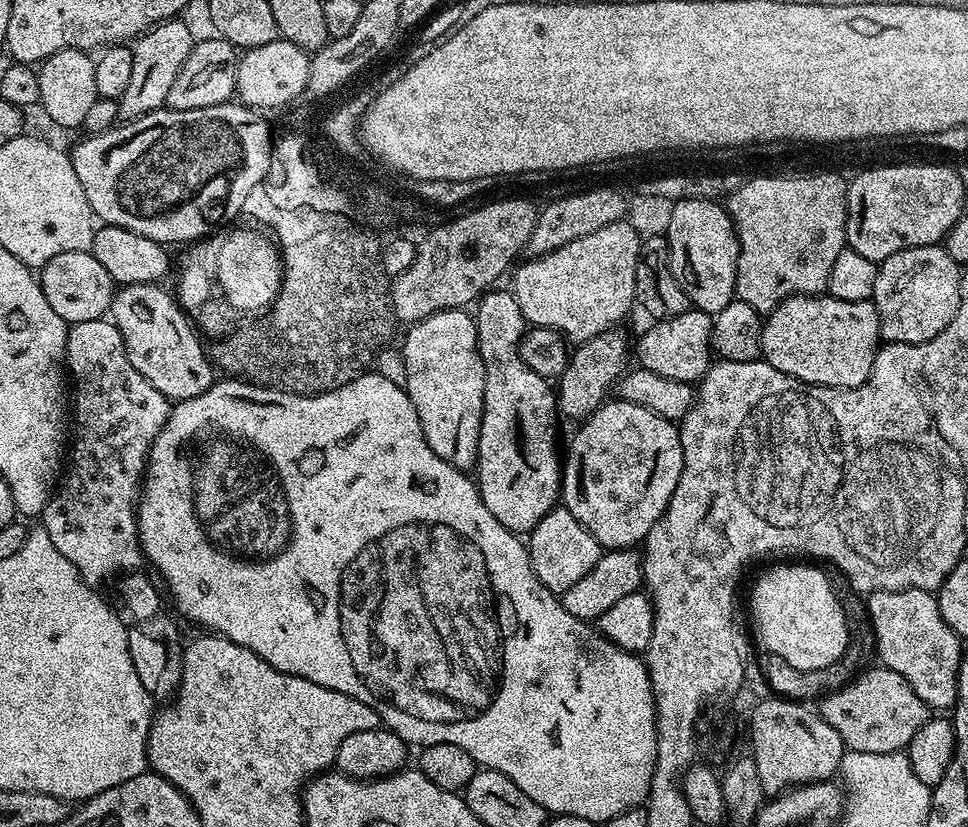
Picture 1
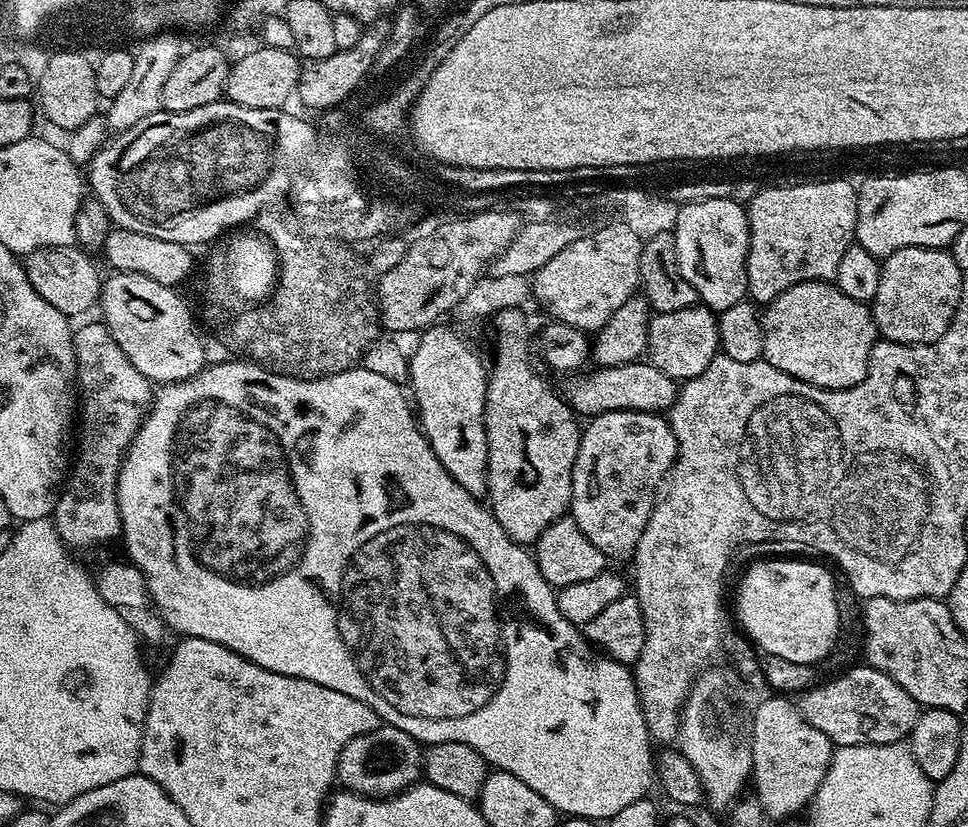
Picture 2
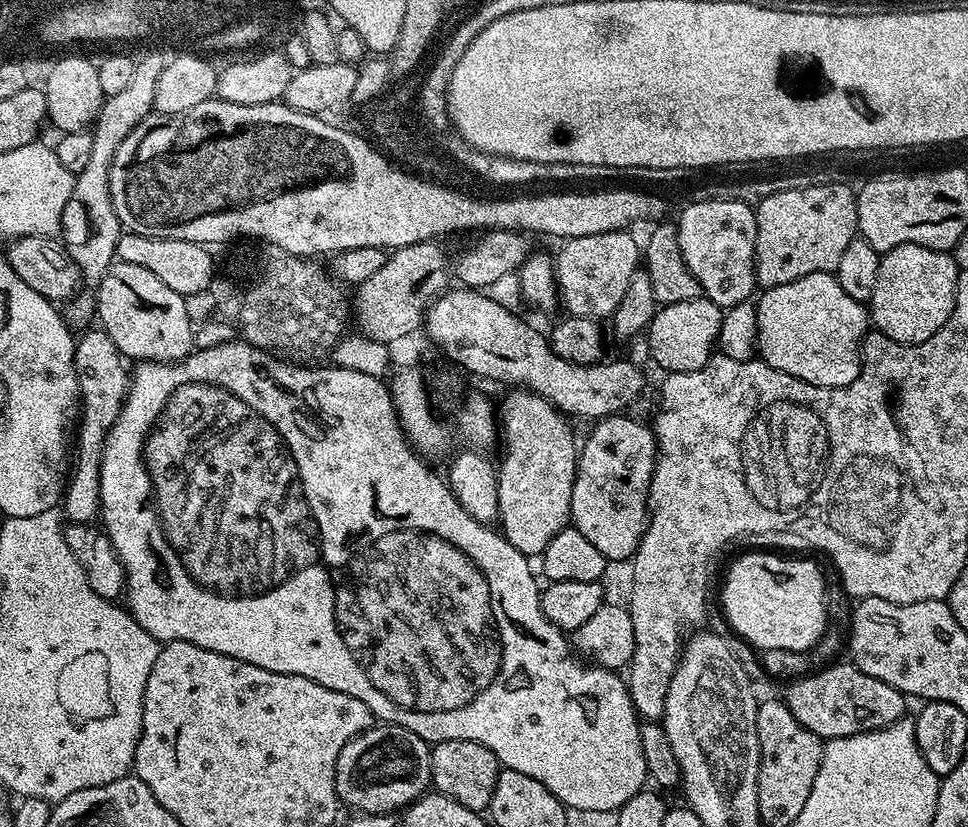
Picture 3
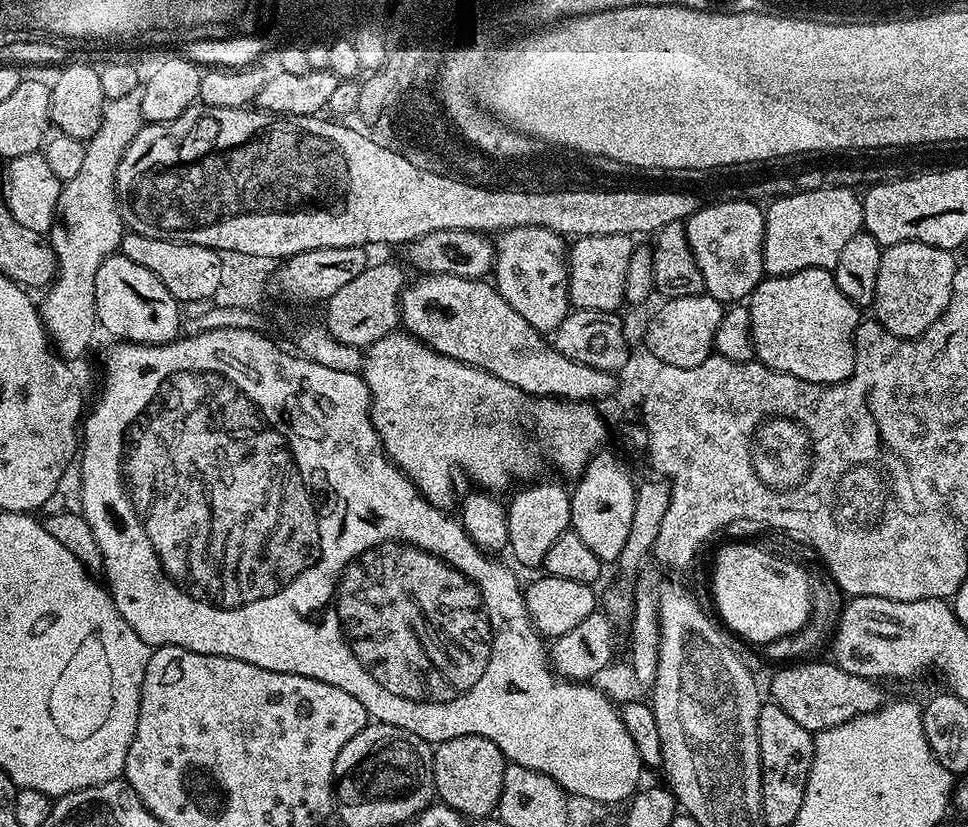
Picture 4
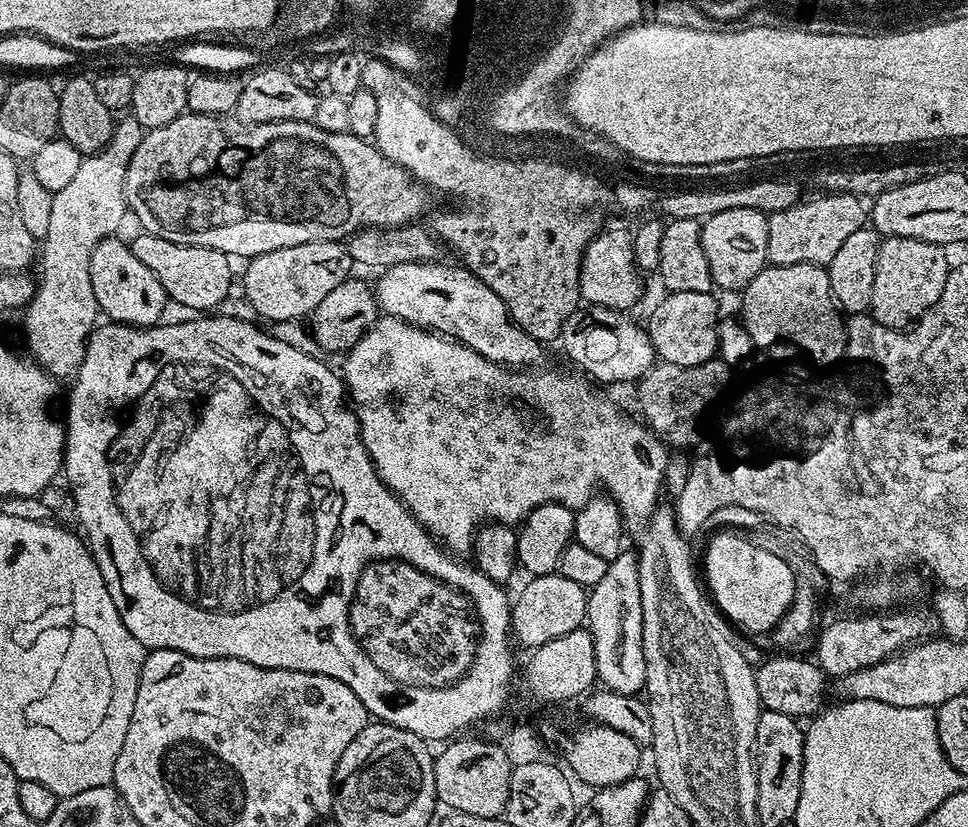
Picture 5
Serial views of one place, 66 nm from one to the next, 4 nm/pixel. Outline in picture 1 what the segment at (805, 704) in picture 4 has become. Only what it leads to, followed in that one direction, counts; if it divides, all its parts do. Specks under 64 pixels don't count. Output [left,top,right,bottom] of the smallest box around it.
[818,666,930,754]

